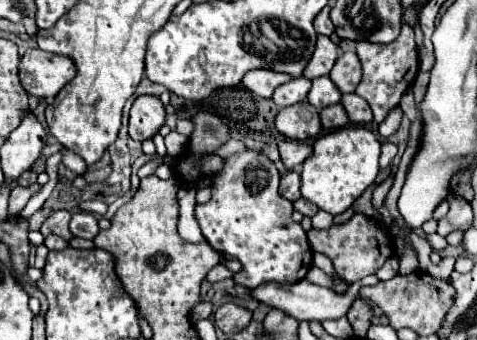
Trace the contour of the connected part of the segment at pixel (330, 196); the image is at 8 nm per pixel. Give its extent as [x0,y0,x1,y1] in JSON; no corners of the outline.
[301,127,379,215]

